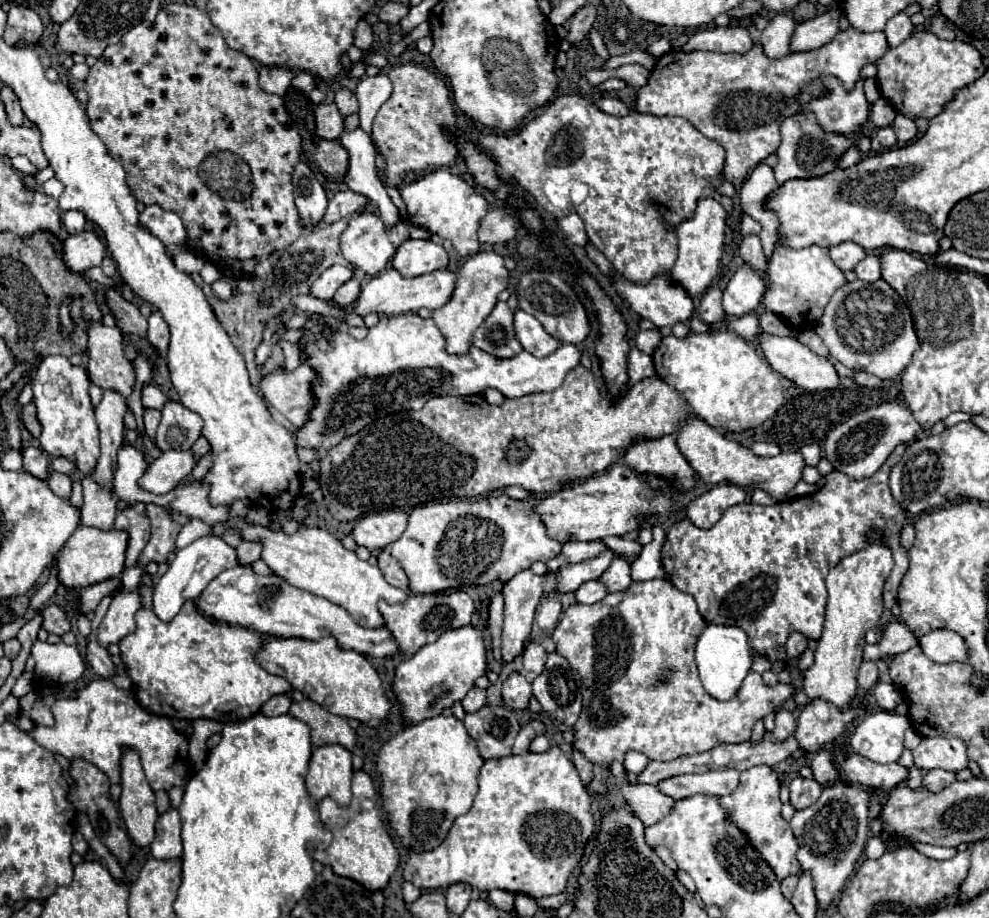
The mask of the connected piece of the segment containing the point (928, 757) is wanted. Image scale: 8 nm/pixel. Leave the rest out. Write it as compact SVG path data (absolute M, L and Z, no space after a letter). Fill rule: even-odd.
M924 737L912 755L914 765L924 771L946 769L956 773L968 767L966 743L958 737Z

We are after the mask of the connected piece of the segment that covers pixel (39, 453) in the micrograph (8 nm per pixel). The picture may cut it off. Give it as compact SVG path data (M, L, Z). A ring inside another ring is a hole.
M30 445L24 449L24 471L30 471L30 475L38 475L38 479L48 479L48 465L48 455L40 447Z

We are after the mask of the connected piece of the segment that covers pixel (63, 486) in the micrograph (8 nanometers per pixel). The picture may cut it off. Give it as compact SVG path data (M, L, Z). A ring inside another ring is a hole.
M52 471L50 473L50 489L58 495L58 497L70 497L70 491L72 491L72 479L64 473L58 473L58 471Z

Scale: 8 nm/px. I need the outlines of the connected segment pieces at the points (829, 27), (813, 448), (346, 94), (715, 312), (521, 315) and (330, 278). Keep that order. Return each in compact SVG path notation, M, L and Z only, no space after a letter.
M830 9L824 15L798 23L790 41L790 53L812 51L816 47L830 43L838 33L838 19L840 19L840 11Z
M816 443L802 447L802 449L800 449L800 453L804 455L806 465L816 465L816 463L822 459L822 447L820 447L820 445L816 445Z
M340 89L336 91L334 95L334 103L336 107L342 111L342 115L350 115L350 113L356 113L358 111L358 101L356 101L356 95L348 89Z
M708 287L702 295L700 295L700 305L696 309L698 317L704 323L718 323L724 319L724 311L722 311L722 291L720 287Z
M522 309L514 311L514 333L522 347L536 357L546 357L560 345L554 337L550 337L544 331L544 327L538 323L534 315L528 315Z
M334 265L334 267L326 269L326 271L314 281L312 295L328 301L328 299L332 299L334 291L336 291L340 285L344 285L346 281L350 281L352 277L356 277L354 269L344 267L344 265Z

